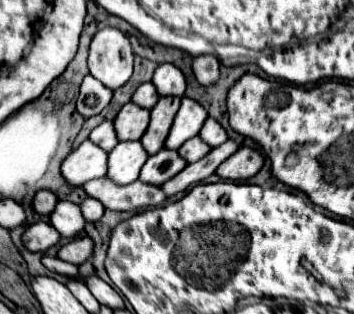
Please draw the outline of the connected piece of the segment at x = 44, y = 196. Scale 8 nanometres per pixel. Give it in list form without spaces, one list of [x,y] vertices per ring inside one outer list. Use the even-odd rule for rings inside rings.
[[[37,191],[31,205],[39,215],[49,215],[57,205],[57,197],[51,191]]]

